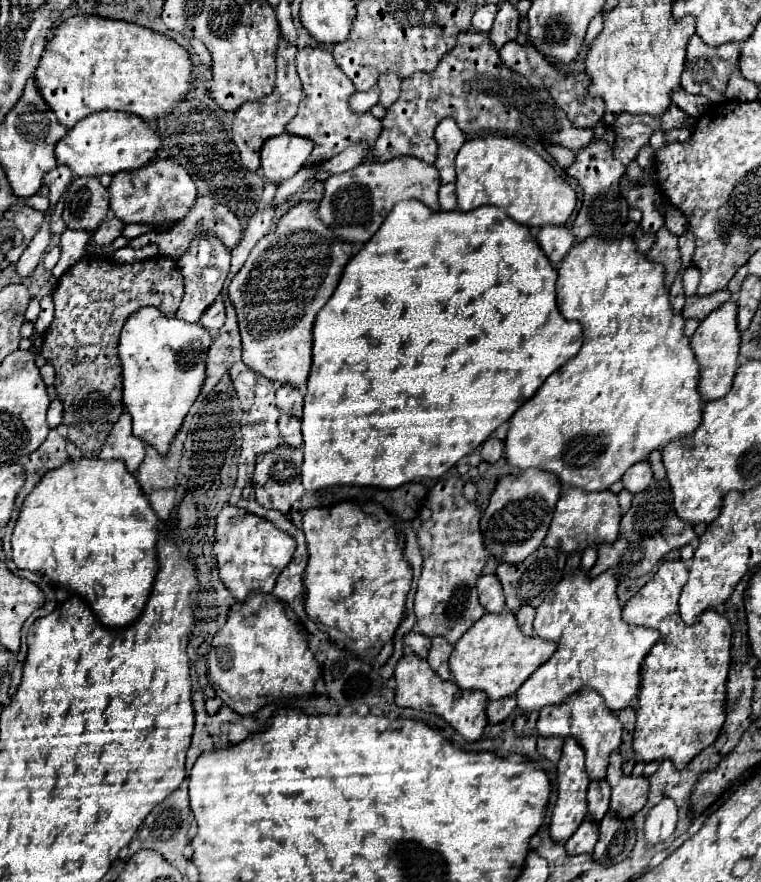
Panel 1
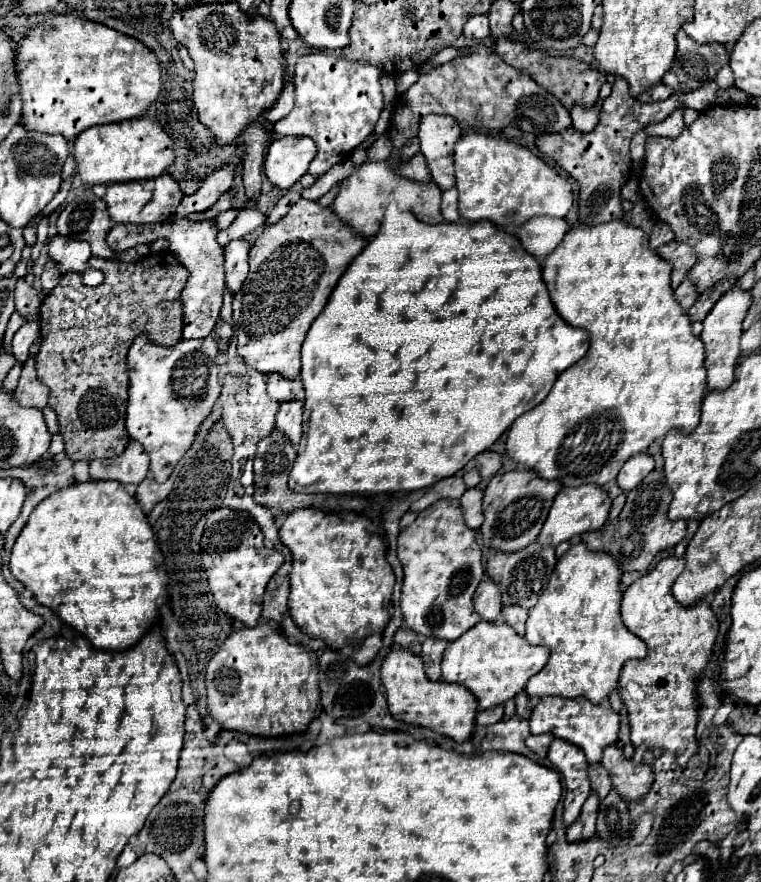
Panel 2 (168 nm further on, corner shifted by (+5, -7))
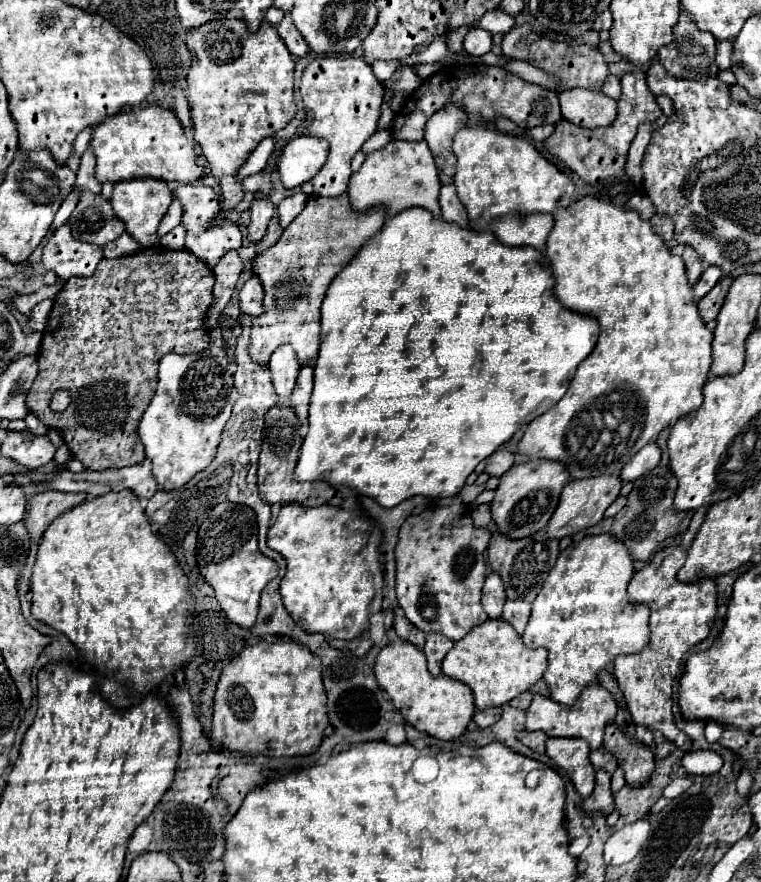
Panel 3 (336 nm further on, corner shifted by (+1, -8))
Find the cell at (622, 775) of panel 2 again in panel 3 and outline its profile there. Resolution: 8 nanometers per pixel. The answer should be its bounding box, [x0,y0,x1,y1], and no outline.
[604,722,654,786]

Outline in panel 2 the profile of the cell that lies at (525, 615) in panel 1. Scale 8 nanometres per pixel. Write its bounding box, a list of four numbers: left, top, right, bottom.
[502,605,528,637]

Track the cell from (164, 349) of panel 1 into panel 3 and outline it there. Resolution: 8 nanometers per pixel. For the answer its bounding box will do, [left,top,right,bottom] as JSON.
[138,330,234,492]

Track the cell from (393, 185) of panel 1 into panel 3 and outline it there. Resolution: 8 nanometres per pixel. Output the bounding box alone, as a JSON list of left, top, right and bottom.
[348,140,440,216]

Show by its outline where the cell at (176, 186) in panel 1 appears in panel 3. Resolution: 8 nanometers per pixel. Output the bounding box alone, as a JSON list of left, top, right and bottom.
[110,178,172,248]

